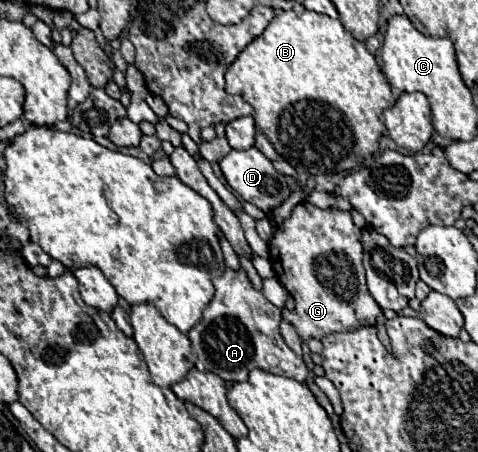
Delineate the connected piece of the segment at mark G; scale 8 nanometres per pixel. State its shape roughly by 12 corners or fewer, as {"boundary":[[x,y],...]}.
{"boundary":[[294,208],[270,264],[302,340],[372,326],[350,212]]}

